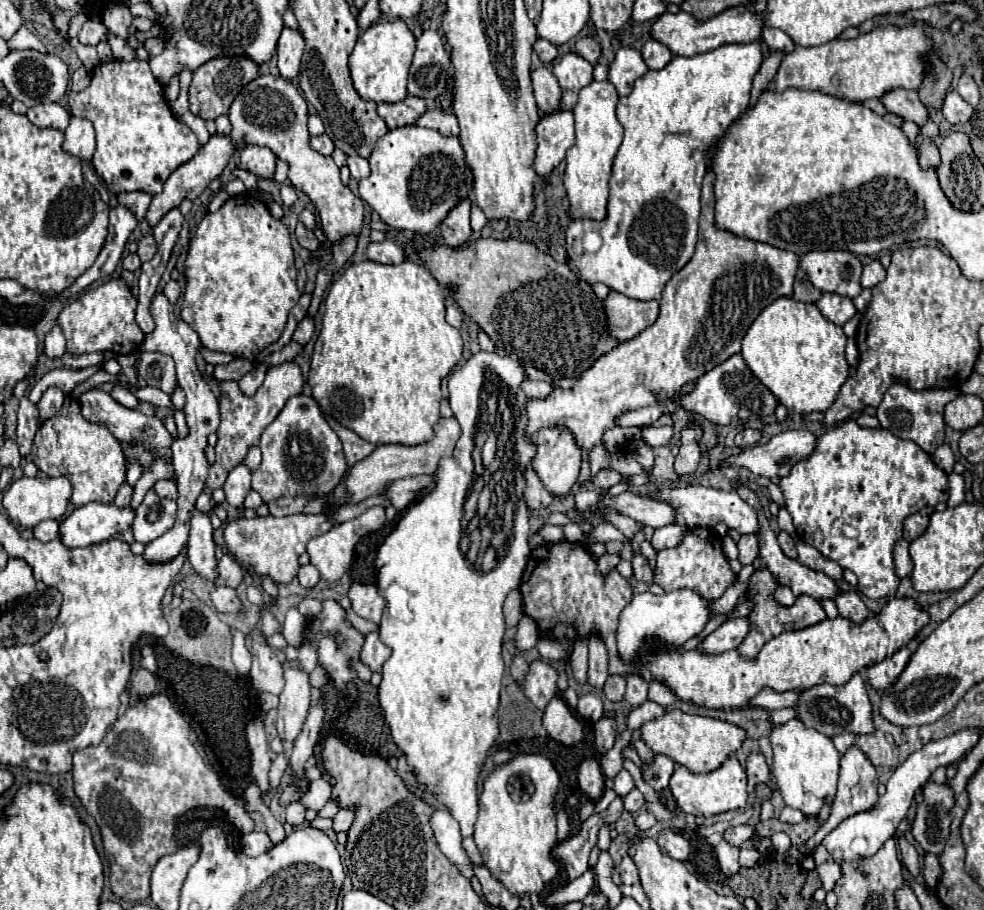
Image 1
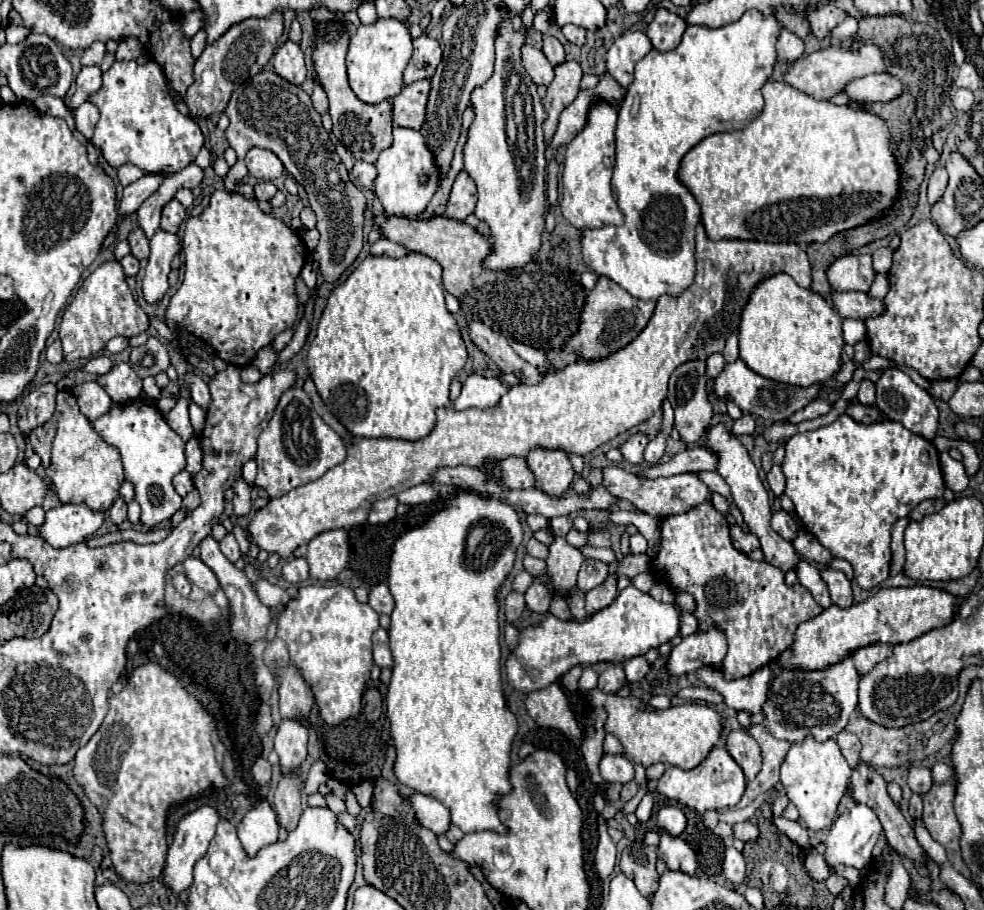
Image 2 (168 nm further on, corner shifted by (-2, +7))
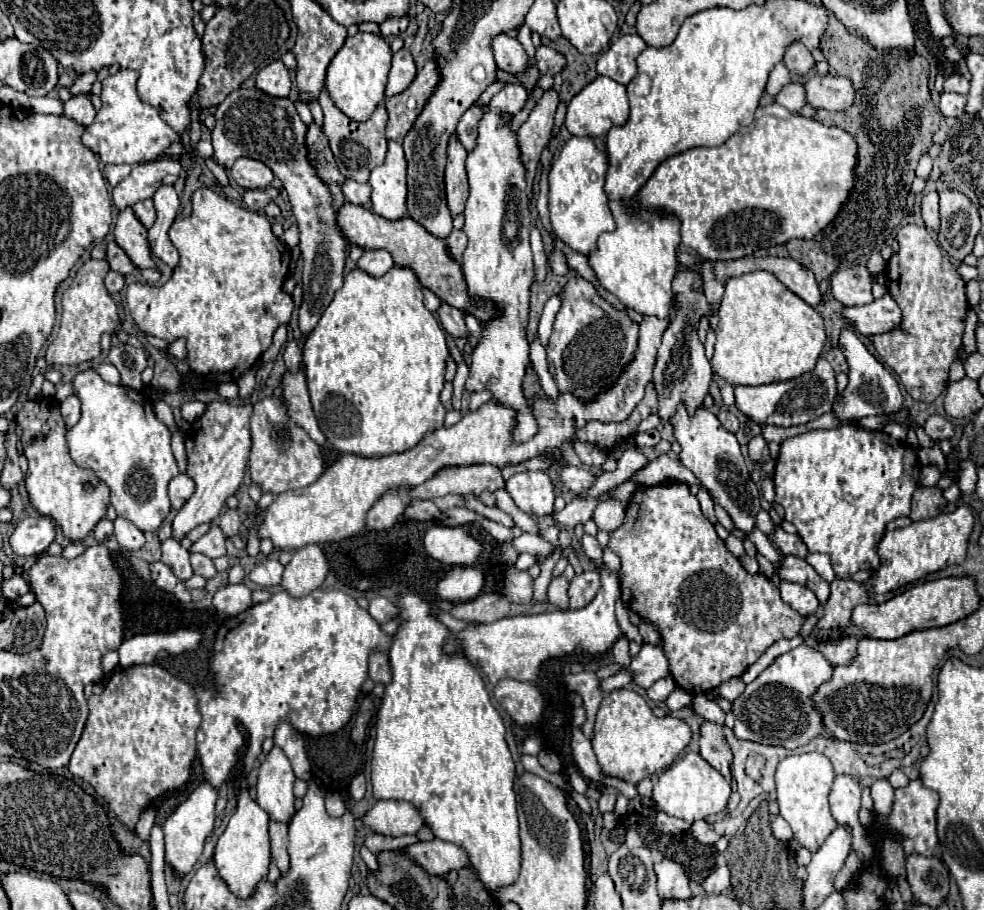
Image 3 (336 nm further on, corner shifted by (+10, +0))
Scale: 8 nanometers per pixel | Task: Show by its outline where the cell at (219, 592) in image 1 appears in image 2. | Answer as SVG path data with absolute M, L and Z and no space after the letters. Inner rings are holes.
M186 558L182 562L184 570L186 570L186 576L192 584L196 584L198 588L202 588L204 592L208 594L216 594L216 590L220 588L218 580L216 580L216 574L198 558Z

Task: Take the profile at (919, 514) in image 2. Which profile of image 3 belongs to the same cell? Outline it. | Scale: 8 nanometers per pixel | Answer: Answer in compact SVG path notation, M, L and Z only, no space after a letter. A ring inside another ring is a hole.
M918 485L914 495L912 495L912 511L910 511L910 519L912 521L922 521L922 519L932 519L936 517L944 507L946 507L946 499L942 495L942 491L938 487L924 487Z

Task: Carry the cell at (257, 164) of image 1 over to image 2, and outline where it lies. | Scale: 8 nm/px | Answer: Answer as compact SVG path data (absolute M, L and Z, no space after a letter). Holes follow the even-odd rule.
M252 148L244 158L250 176L258 180L274 180L284 172L282 162L274 152L268 152L264 148Z

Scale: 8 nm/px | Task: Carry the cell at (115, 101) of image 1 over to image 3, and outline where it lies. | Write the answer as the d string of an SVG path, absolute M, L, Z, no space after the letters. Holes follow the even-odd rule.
M120 69L116 75L102 81L102 109L82 135L82 143L90 147L102 163L138 165L144 161L156 161L172 141L180 141L180 135L160 119L158 111L140 101L136 81L138 71L134 69Z

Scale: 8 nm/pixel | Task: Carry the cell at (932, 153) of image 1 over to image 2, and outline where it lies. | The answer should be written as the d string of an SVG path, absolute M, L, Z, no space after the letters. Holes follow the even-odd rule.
M936 166L928 178L928 202L930 204L934 204L942 196L946 182L948 182L948 172L942 166Z

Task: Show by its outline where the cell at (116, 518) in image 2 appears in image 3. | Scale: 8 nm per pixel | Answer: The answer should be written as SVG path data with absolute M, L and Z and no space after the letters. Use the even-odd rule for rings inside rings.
M102 519L98 525L96 525L96 529L94 529L94 537L102 543L102 541L106 541L110 535L112 535L112 531L114 531L114 527L112 527L112 521L110 519Z

